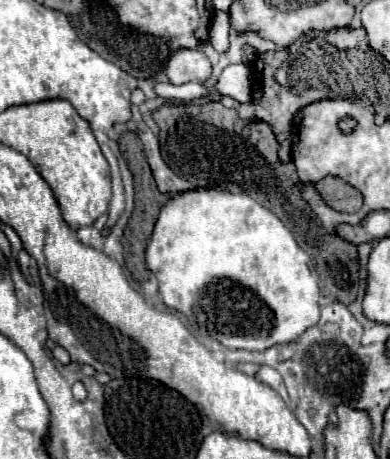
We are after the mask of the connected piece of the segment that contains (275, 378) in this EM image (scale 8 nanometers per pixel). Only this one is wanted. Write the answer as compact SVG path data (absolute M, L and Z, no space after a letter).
M260 367L258 369L258 373L256 373L256 379L258 381L262 381L264 385L268 385L268 387L272 387L284 401L288 401L288 393L286 393L286 387L284 387L284 381L282 381L282 377L272 369L272 367Z

